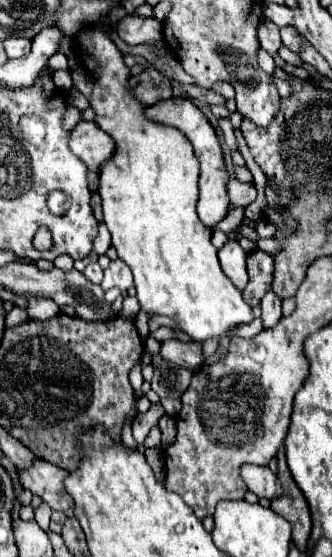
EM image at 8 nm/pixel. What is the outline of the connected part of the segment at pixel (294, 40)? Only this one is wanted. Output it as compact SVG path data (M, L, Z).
M282 27L280 35L282 35L282 41L284 41L284 47L288 47L292 53L302 51L304 45L302 45L302 39L300 39L298 31L294 31L294 27Z

